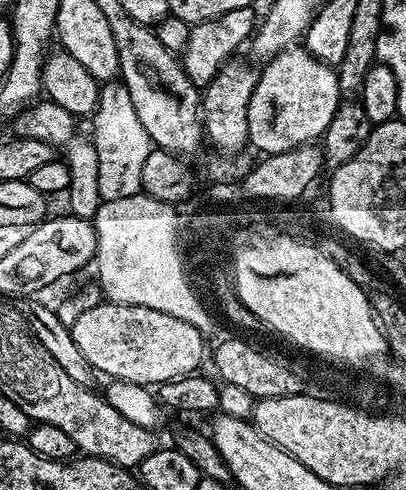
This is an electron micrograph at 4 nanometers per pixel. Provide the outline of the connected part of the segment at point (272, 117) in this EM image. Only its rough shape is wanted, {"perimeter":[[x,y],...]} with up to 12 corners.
{"perimeter":[[303,47],[264,62],[247,107],[261,155],[316,142],[343,101]]}

